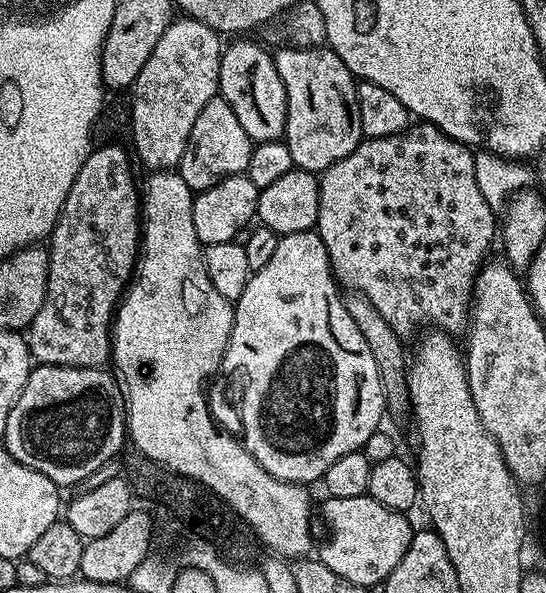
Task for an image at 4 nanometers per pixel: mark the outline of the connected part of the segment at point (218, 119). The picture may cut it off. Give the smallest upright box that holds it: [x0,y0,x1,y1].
[178,98,254,194]

